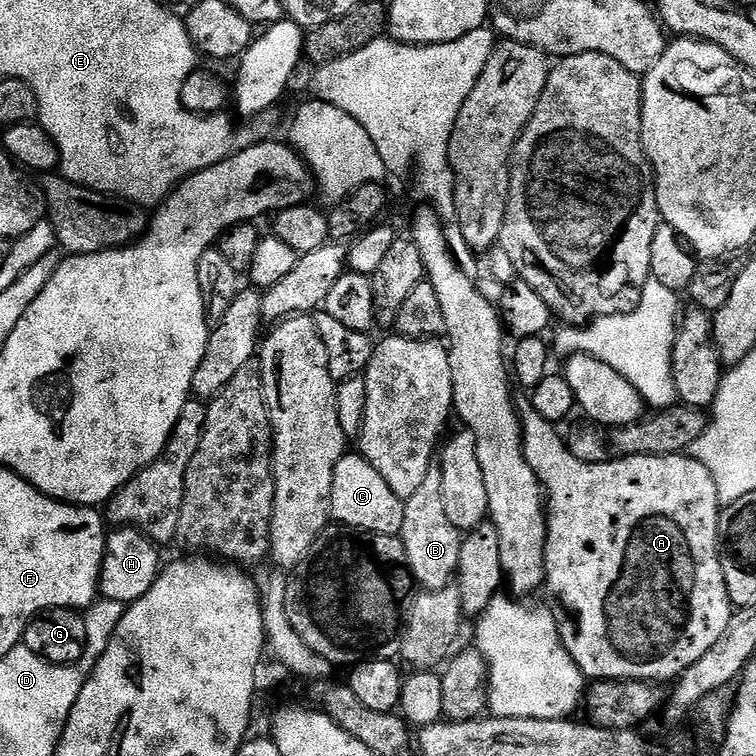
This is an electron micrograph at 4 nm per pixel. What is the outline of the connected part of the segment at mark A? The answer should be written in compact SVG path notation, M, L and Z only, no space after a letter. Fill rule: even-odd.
M531 410L522 416L524 457L530 462L530 470L540 479L540 487L546 497L546 523L548 533L544 546L544 574L546 589L556 599L554 608L557 630L570 658L579 666L585 677L601 680L648 680L653 682L673 681L679 678L694 662L698 662L729 624L734 611L730 594L726 590L726 578L722 574L720 561L720 539L718 522L722 507L718 490L710 470L702 466L693 456L677 454L669 456L623 456L609 458L603 464L591 464L574 458L568 449L565 437L556 436L557 425L550 423L542 414Z

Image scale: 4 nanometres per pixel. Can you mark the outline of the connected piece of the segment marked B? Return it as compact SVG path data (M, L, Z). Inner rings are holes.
M430 470L426 478L422 478L422 486L418 486L418 490L414 490L414 494L410 494L410 498L404 501L404 517L399 538L406 550L408 570L412 574L413 581L421 589L441 588L455 577L462 533L454 526L454 522L450 522L450 518L446 518L446 510L442 510L442 478L439 471Z

